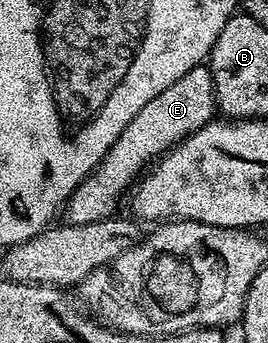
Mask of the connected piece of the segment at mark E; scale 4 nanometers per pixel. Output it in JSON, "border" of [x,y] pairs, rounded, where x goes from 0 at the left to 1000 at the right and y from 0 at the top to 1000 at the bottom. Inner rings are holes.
{"border":[[[761,187],[709,198],[709,210],[679,222],[679,233],[649,233],[634,257],[590,268],[590,280],[575,280],[575,292],[560,292],[560,303],[545,303],[545,315],[530,315],[530,327],[515,327],[515,338],[500,338],[485,362],[470,362],[455,397],[425,408],[388,464],[254,574],[250,644],[265,653],[336,653],[422,633],[437,621],[433,598],[444,595],[448,574],[463,563],[463,574],[481,563],[496,534],[593,464],[601,449],[623,449],[687,402],[701,402],[724,385],[739,385],[739,373],[795,353],[802,312],[806,271],[791,207]]]}

